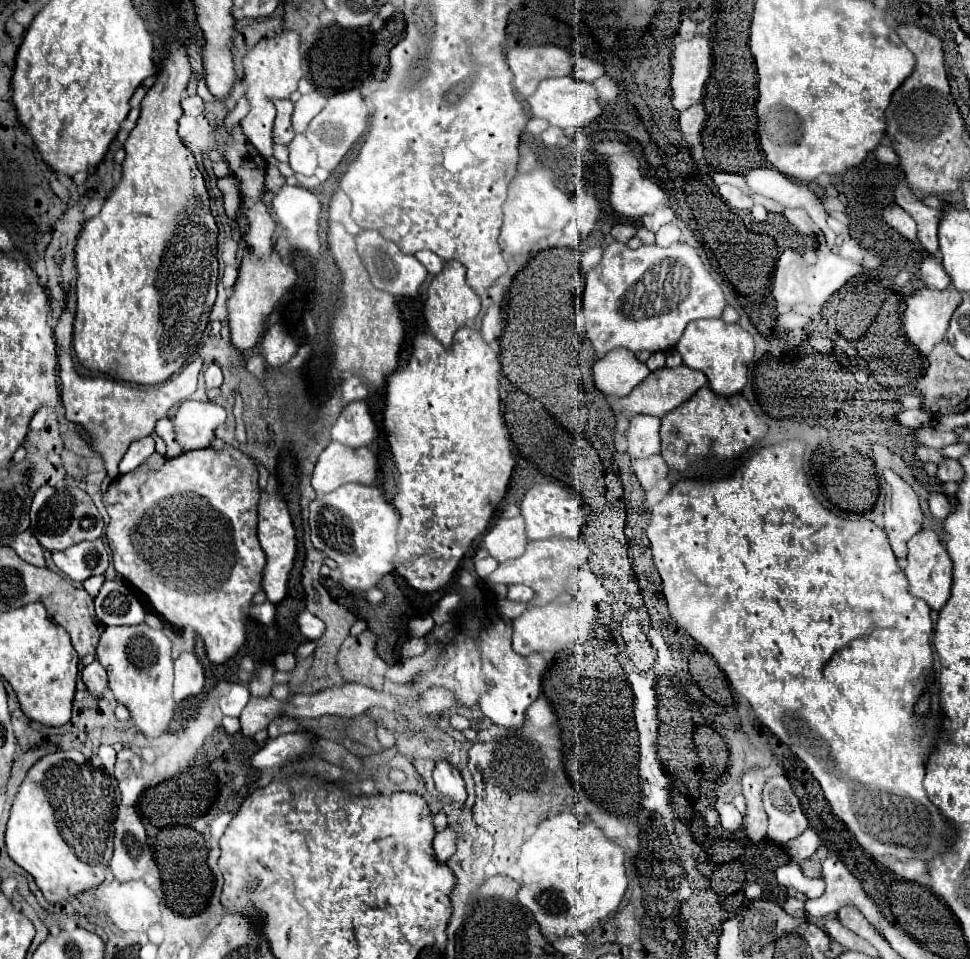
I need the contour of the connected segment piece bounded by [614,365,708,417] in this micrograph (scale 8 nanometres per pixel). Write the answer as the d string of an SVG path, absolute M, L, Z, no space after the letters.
M680 365L680 367L674 367L674 369L664 367L664 369L658 369L658 371L652 371L650 377L646 377L644 383L640 383L638 387L634 387L630 395L618 399L616 405L614 405L614 411L626 413L626 415L644 413L644 415L664 417L666 413L674 411L678 405L686 403L706 383L708 383L706 381L706 375L702 375L700 371L694 371L694 369L686 367L686 365Z

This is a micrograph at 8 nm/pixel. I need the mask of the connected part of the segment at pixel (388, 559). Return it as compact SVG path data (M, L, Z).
M342 485L336 491L320 495L310 503L312 543L316 549L324 551L330 559L336 561L338 571L342 573L340 585L348 593L368 591L376 587L384 575L394 571L398 521L398 511L386 503L380 489L372 485Z

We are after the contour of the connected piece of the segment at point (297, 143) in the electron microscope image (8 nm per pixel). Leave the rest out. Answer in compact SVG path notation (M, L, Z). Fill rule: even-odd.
M296 135L292 139L292 143L288 145L288 149L290 149L290 167L294 169L294 173L314 175L314 171L318 167L318 159L316 159L316 151L308 143L308 139L304 135Z

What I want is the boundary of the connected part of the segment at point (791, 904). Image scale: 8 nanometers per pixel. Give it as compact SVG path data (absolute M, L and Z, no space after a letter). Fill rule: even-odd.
M789 898L784 904L783 909L788 911L792 917L798 917L798 919L804 919L806 913L804 913L804 902L796 899Z

